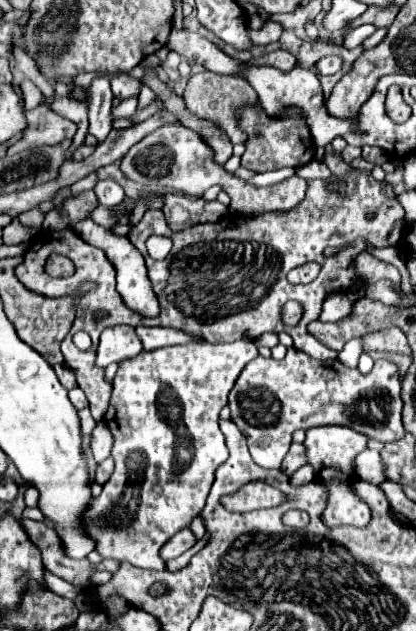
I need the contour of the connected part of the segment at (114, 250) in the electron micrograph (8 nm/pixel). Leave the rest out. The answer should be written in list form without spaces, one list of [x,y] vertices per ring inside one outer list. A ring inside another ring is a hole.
[[[85,218],[81,222],[77,222],[77,226],[73,228],[77,230],[77,234],[91,246],[97,246],[101,250],[105,250],[107,258],[111,258],[115,270],[117,270],[117,292],[121,294],[125,306],[129,306],[133,312],[145,316],[145,318],[157,318],[159,316],[159,300],[157,294],[153,292],[151,280],[147,276],[147,268],[145,268],[145,260],[141,258],[141,254],[135,250],[135,246],[131,246],[131,242],[125,236],[113,234],[111,230],[103,228],[101,224]]]

